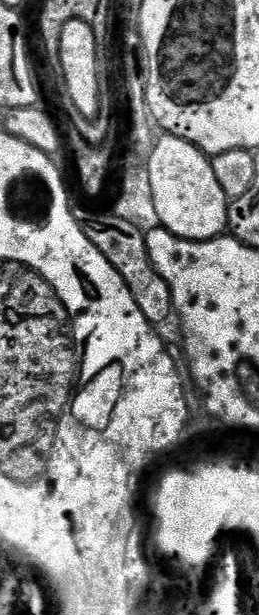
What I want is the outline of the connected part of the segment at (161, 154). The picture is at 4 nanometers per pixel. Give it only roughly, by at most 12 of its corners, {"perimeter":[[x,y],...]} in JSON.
{"perimeter":[[161,135],[148,159],[160,227],[225,235],[230,201],[212,161]]}

